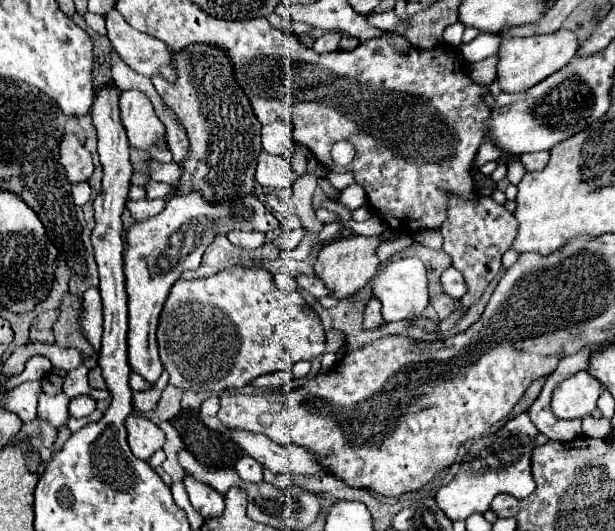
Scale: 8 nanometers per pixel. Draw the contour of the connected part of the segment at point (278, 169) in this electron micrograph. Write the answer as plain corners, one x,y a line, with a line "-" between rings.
260,152
258,168
256,168
256,182
260,186
292,188
294,180
296,180
296,174
284,156

